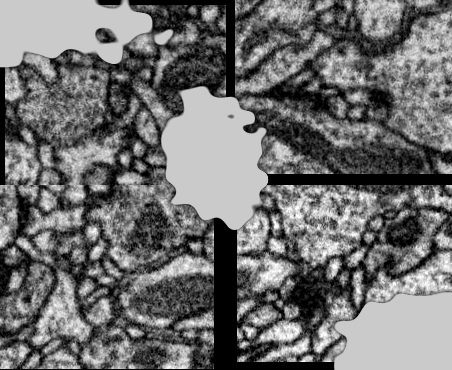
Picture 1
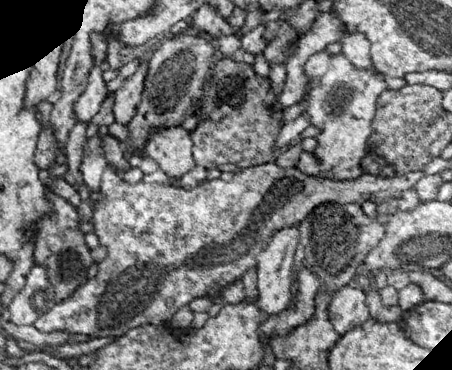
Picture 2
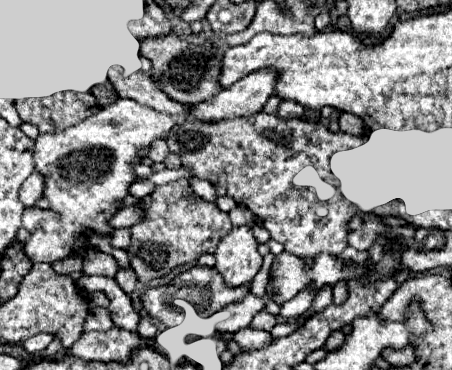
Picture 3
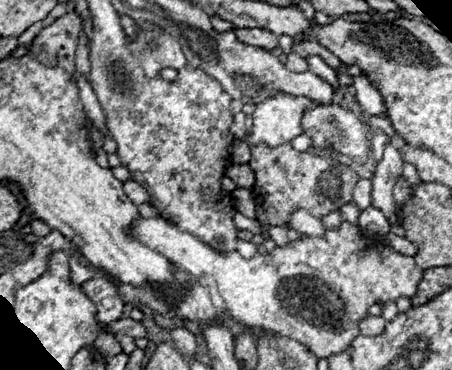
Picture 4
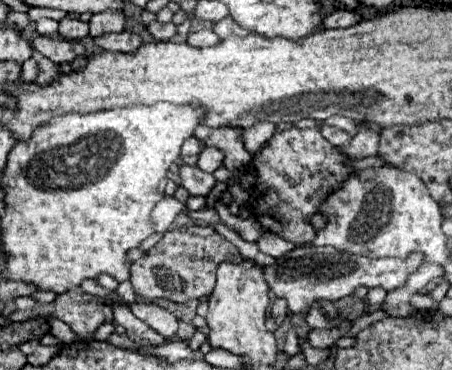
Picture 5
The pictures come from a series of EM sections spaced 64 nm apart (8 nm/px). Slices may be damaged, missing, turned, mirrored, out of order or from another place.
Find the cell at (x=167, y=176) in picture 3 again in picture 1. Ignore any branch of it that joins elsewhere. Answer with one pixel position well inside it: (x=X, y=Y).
(x=128, y=179)

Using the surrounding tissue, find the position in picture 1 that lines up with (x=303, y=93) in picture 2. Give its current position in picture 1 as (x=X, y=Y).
(x=94, y=193)

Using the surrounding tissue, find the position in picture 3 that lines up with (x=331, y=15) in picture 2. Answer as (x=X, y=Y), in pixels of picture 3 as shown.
(x=31, y=229)

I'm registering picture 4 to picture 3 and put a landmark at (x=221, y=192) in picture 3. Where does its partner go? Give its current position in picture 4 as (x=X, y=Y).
(x=235, y=184)

